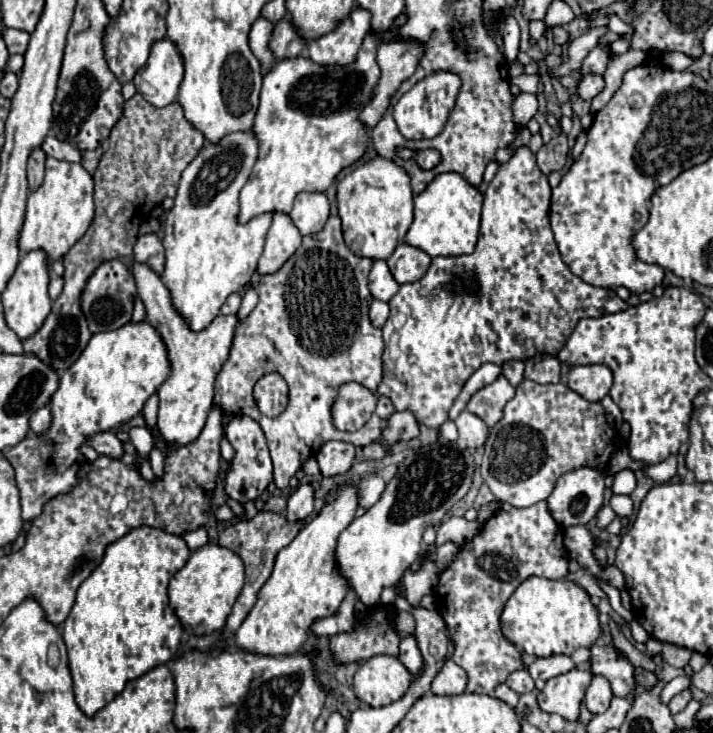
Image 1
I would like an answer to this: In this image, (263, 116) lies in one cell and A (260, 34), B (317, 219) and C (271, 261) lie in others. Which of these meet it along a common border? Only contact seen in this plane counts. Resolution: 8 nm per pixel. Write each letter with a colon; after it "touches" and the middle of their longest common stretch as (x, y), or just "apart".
A: touches (271, 66)
B: touches (301, 192)
C: touches (282, 212)

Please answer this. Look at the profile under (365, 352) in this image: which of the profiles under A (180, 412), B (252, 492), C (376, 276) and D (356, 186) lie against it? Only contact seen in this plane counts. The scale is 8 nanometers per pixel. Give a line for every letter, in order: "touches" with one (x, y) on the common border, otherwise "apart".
A: touches (224, 363)
B: touches (264, 436)
C: touches (368, 281)
D: touches (346, 243)

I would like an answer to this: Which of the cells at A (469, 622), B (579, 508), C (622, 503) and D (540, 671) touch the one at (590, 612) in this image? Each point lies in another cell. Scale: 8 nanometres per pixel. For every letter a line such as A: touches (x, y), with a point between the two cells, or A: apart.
A: touches (508, 599)
B: apart
C: apart
D: touches (554, 654)

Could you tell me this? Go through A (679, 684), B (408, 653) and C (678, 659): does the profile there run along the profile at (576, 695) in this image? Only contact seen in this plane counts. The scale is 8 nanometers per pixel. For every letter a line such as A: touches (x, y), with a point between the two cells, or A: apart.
A: apart
B: apart
C: apart

